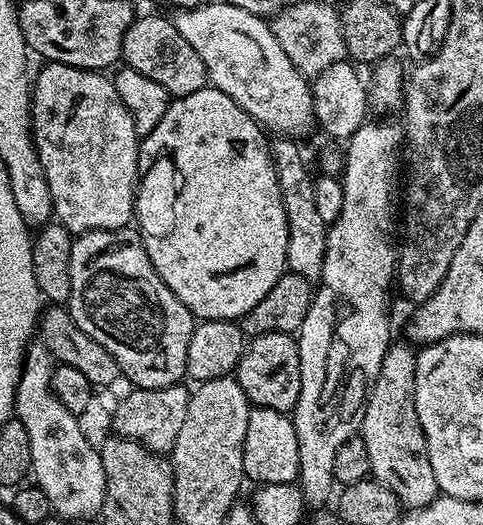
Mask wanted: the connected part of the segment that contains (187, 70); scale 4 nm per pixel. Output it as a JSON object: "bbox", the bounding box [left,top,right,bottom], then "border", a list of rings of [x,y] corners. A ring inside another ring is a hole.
{"bbox":[120,16,208,97],"border":[[[140,16],[132,21],[130,30],[126,30],[126,38],[120,51],[123,63],[127,67],[138,70],[138,74],[146,74],[153,82],[158,82],[168,91],[169,97],[185,96],[202,90],[208,84],[208,71],[194,51],[194,46],[178,34],[171,19],[164,16]]]}

